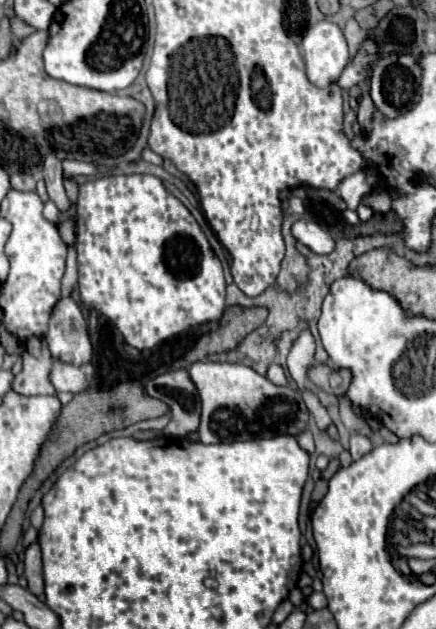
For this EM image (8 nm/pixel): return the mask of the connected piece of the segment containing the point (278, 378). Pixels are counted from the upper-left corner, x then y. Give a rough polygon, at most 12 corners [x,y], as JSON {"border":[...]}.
{"border":[[280,365],[268,369],[268,379],[274,385],[288,385]]}

